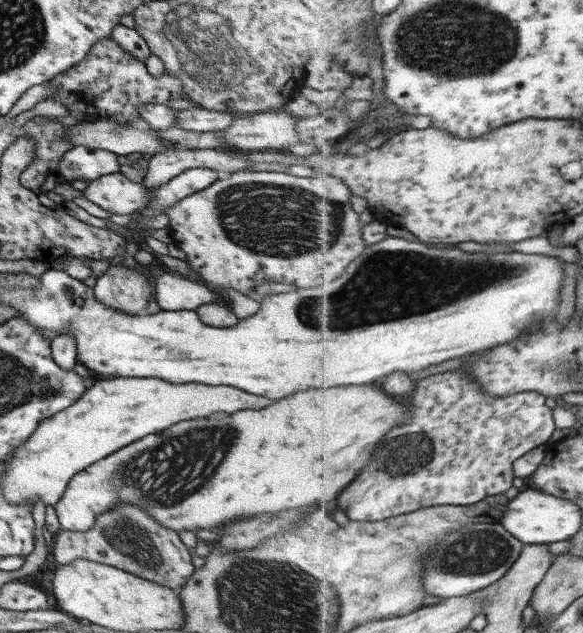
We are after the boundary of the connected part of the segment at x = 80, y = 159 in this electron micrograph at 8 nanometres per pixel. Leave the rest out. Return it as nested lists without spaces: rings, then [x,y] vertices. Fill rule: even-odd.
[[[77,145],[64,153],[59,161],[59,171],[65,177],[65,182],[76,179],[89,182],[101,175],[120,171],[117,156],[105,149],[88,149]]]

